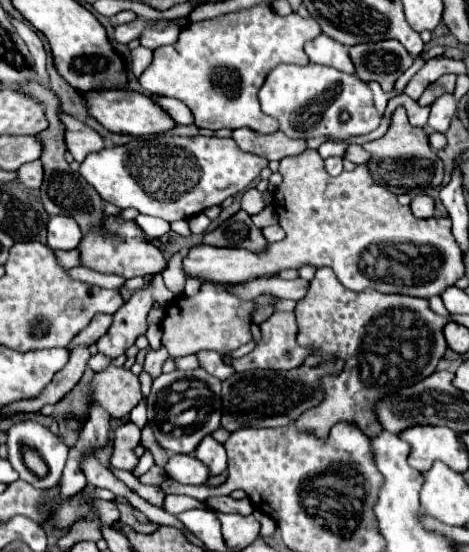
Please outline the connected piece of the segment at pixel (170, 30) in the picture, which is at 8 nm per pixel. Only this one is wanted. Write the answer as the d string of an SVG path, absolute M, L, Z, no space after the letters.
M170 24L166 30L154 30L154 28L146 28L140 36L140 44L150 48L150 50L156 50L158 46L162 44L172 44L176 42L178 38L178 26L176 24Z

